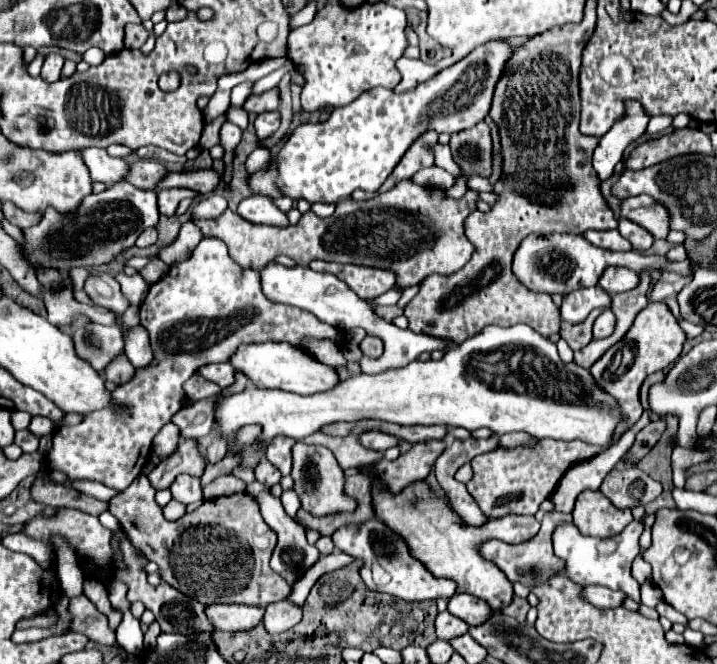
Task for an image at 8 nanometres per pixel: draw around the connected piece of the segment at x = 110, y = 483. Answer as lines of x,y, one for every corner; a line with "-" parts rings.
204,236
192,256
178,264
172,266
160,282
150,286
148,296
144,298
140,306
140,320
142,326
150,334
150,346
154,352
154,360
144,366
136,368
134,376
120,384
112,394
126,406
126,414
116,416
110,414
110,410
100,410
94,414
88,414
80,424
76,426
64,426
54,432
52,440
52,450
46,456
46,466
52,470
62,470
68,474
68,478
90,478
96,482
102,482
108,488
114,490
124,490
130,486
130,482
140,474
140,468
150,460
150,446
152,438
156,432
172,420
172,416
184,406
186,392
184,392
184,382
198,370
202,364
210,362
230,362
238,346
242,344
256,344
256,342
290,342
294,346
300,346
300,340
304,336
314,336
314,338
328,338
336,342
338,330
334,326
326,326
318,322
312,314
306,314
304,310
298,310
294,306
286,304
276,304
264,298
260,290
260,272
258,270
246,270
240,268
230,260
226,254
226,244
220,238
214,236

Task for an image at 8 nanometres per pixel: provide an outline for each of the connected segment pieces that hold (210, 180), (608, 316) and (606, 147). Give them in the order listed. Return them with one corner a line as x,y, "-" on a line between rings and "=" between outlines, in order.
204,168
204,170
190,170
190,172
168,172
166,178
158,184
160,188
192,188
198,190
200,194
210,194
216,190
220,184
222,174
214,168
=
604,310
594,322
592,336
594,338
606,338
612,334
612,330
614,330
614,314
612,314
612,310
=
626,100
624,104
624,116
612,124
612,128
606,132
606,136
600,138
600,144
594,150
592,164
600,180
612,176
612,170
622,160
626,146
646,132
646,124
650,120
650,114
638,100

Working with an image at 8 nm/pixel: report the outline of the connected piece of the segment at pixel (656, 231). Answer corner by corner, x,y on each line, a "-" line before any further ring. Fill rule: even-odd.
640,194
634,198
626,198
620,204
620,218
628,218
638,226
646,228
654,238
666,238
668,234
668,218
666,210
654,202
654,198

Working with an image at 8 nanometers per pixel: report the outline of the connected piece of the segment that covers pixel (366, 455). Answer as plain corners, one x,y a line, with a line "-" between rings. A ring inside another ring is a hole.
316,432
308,438
304,438
306,444
320,444
320,446
326,446
334,452
338,464
342,466
342,470
346,468
362,468
362,466
372,466
374,460
382,460
382,452
374,452
374,450
368,450
364,448
360,442
358,442
358,436
350,434
350,436
344,436
344,438
336,438
336,436
326,436
322,432

